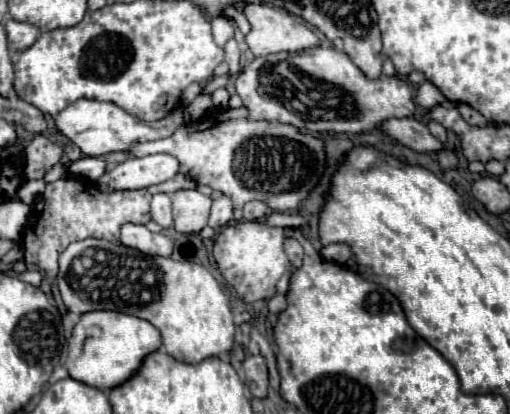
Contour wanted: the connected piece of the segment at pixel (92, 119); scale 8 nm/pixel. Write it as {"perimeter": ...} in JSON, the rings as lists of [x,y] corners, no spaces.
{"perimeter":[[[83,98],[69,104],[65,110],[61,110],[55,116],[55,126],[63,136],[67,136],[73,144],[77,144],[85,156],[105,156],[109,152],[127,152],[133,144],[139,144],[139,142],[169,136],[175,130],[175,126],[183,122],[183,112],[179,108],[175,108],[173,112],[175,116],[169,114],[167,120],[145,124],[111,102],[97,102],[97,100]]]}

